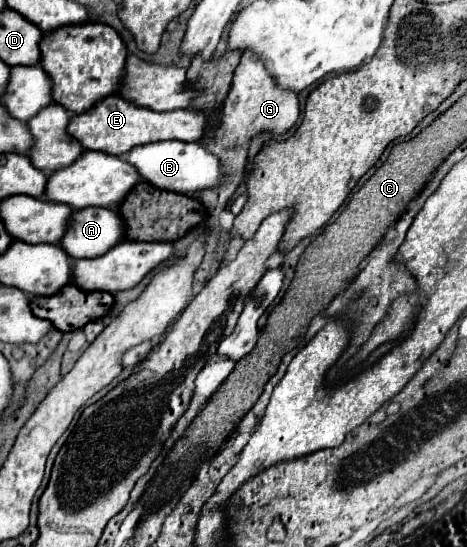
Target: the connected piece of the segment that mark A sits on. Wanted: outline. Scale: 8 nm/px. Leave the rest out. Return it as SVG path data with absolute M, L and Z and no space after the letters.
M82 208L74 210L60 246L76 260L98 258L124 238L124 220L120 220L118 210Z

